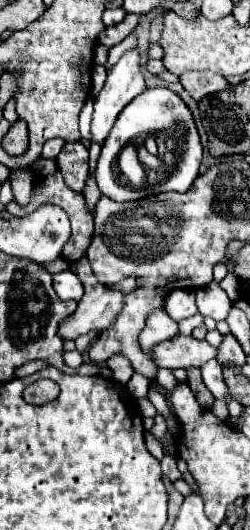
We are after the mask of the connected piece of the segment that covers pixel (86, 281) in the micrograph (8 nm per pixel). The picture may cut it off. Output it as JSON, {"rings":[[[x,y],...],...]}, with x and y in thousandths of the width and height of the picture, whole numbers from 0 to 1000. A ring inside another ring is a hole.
{"rings":[[[344,483],[320,487],[312,494],[280,498],[280,509],[320,525],[320,532],[336,536],[336,547],[344,547],[344,551],[336,551],[328,566],[312,570],[304,589],[240,611],[232,630],[240,630],[256,642],[304,642],[312,634],[328,634],[328,630],[360,630],[360,626],[376,626],[376,630],[408,630],[424,619],[440,619],[440,615],[456,611],[464,596],[488,589],[504,555],[496,555],[488,547],[472,547],[472,543],[440,543],[440,540],[400,536],[392,525],[376,525],[376,513],[368,513],[360,498],[344,494]]]}

